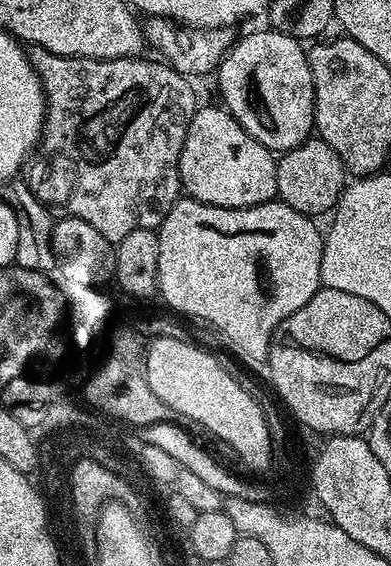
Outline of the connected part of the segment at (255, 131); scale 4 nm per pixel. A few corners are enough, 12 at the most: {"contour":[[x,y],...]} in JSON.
{"contour":[[264,28],[218,65],[224,109],[264,148],[315,133],[307,51]]}

